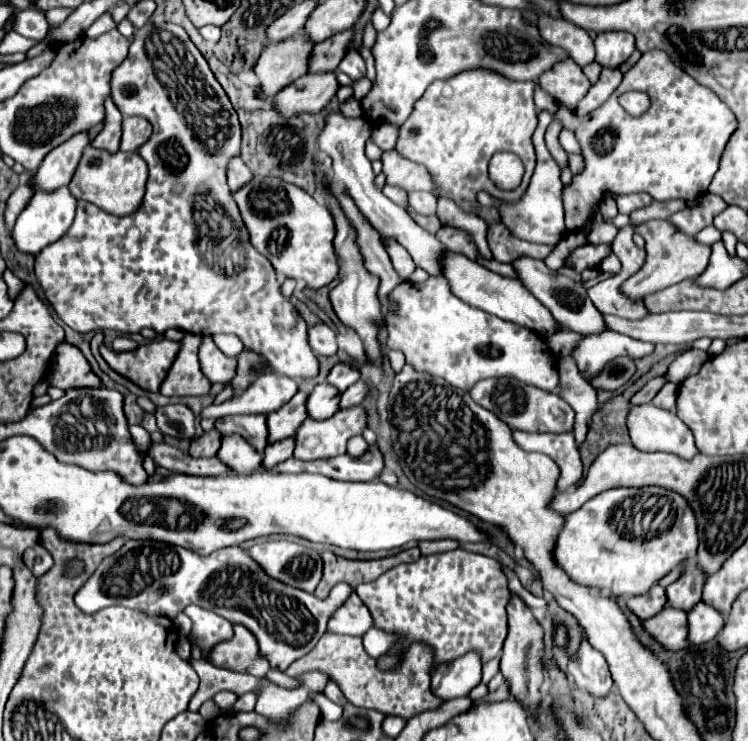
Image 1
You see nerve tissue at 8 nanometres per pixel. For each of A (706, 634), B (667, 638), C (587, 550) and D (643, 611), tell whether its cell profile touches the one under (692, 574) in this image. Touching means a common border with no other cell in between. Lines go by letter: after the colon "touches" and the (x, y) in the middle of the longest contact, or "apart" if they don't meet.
A: touches (694, 605)
B: touches (677, 608)
C: touches (688, 559)
D: touches (666, 596)

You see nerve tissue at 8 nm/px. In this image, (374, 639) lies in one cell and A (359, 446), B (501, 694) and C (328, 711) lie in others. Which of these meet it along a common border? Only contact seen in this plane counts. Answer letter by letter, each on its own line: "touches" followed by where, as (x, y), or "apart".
A: apart
B: apart
C: apart

